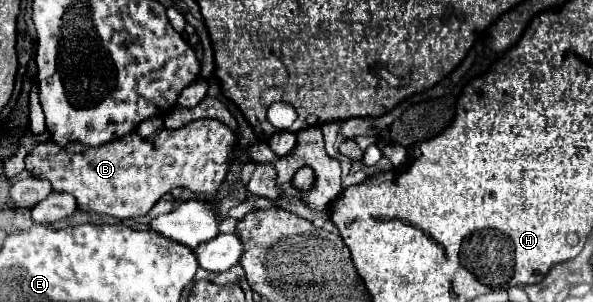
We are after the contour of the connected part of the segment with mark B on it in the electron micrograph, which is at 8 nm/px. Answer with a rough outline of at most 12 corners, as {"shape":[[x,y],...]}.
{"shape":[[196,120],[98,148],[48,140],[26,170],[78,210],[144,216],[214,194],[234,132]]}

